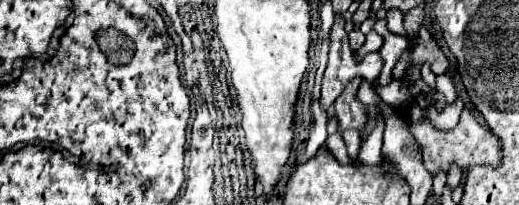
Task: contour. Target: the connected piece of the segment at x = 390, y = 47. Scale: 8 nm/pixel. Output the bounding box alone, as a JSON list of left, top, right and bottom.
[374,19,408,86]

